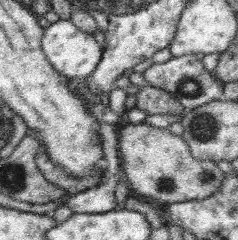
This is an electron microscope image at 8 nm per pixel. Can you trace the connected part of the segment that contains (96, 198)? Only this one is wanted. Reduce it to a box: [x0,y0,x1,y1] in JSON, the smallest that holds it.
[64,173,123,214]

